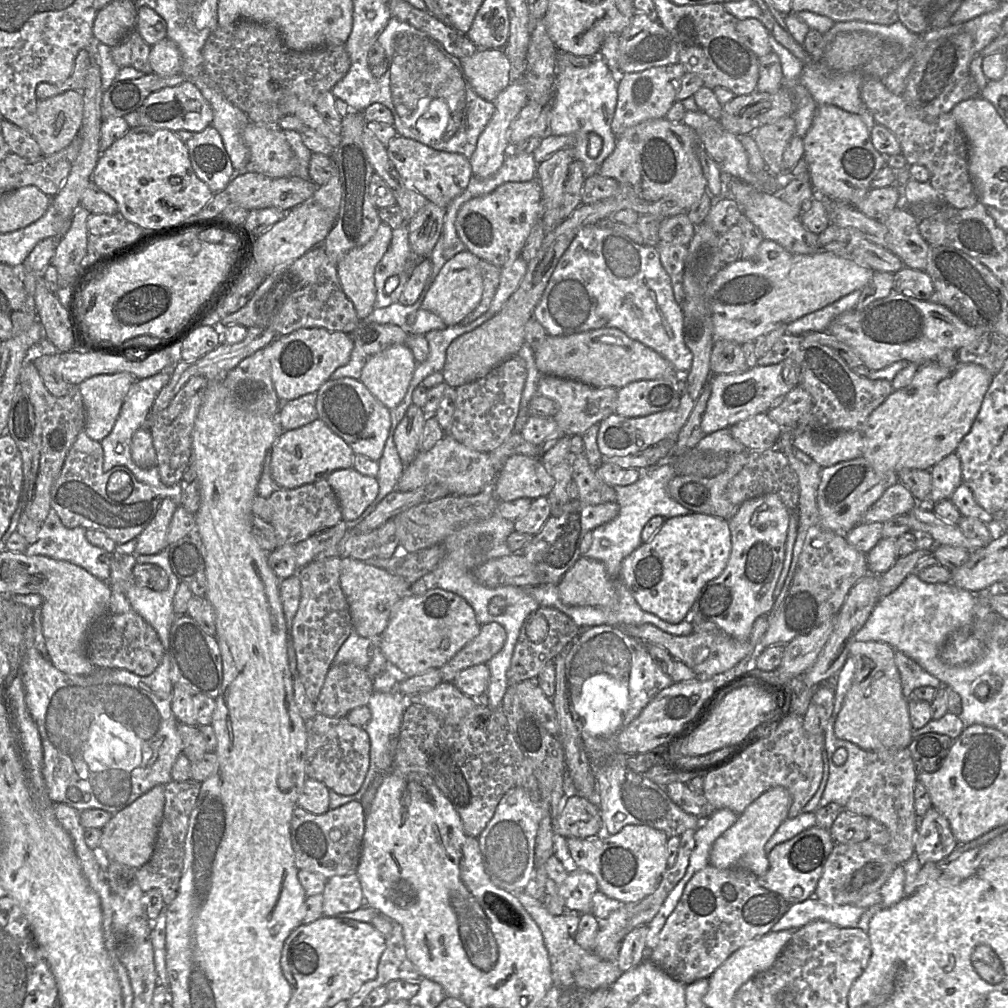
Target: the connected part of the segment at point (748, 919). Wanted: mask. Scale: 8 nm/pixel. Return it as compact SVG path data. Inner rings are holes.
M707 865L686 884L648 960L684 985L708 979L732 953L770 932L790 906L780 894L761 886L748 870Z

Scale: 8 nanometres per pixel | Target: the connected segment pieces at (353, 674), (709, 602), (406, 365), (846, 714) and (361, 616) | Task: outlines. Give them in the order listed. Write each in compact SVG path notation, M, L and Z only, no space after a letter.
M332 665L314 706L317 713L345 717L352 709L367 705L373 692L373 679L366 667Z
M775 493L742 503L736 514L728 520L732 548L727 566L717 578L709 581L701 589L684 620L689 620L690 623L713 622L726 635L737 640L749 641L755 620L762 615L768 615L773 609L776 600L774 590L785 560L785 544L792 513Z
M394 344L367 358L359 380L388 409L397 407L405 397L417 362L406 344Z
M853 641L849 649L855 662L852 683L834 723L837 738L849 741L866 751L908 748L912 725L908 700L903 696L901 679L895 663L895 650L882 642Z
M352 557L341 559L340 585L349 605L353 628L363 637L380 637L389 623L394 606L405 596L412 595L412 584L403 578Z

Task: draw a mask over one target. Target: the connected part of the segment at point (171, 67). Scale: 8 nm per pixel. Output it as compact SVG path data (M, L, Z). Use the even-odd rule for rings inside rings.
M166 37L151 46L149 64L151 72L161 77L171 77L180 74L182 55L177 44Z

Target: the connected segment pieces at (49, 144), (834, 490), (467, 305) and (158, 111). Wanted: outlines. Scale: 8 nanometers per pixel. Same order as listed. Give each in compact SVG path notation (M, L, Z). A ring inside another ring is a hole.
M69 90L38 100L32 137L43 155L52 155L67 147L77 135L83 117L81 91Z
M863 456L822 468L818 508L825 526L845 537L854 526L862 522L863 515L883 495L889 484L889 476L876 469Z
M467 249L461 251L445 262L426 294L423 308L439 316L446 326L462 324L465 317L474 311L481 301L482 281L480 258Z
M191 81L177 86L165 87L150 94L137 109L140 126L168 129L172 132L186 130L200 132L211 125L213 110L201 91Z

